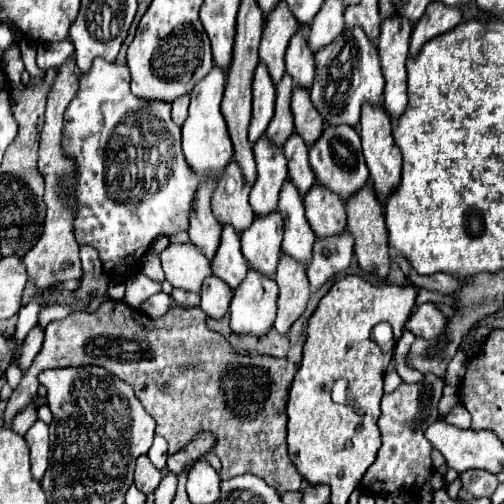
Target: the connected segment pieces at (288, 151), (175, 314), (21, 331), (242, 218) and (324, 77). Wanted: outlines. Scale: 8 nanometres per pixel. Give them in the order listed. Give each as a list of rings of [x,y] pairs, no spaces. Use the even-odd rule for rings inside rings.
[[[294,134],[284,144],[284,156],[288,160],[288,180],[298,188],[300,196],[306,196],[316,182],[308,164],[308,146]]]
[[[108,300],[96,312],[70,312],[64,320],[50,322],[44,330],[44,344],[32,366],[26,370],[20,386],[10,396],[2,424],[6,428],[12,426],[14,416],[24,410],[30,402],[34,402],[38,394],[38,374],[48,368],[66,368],[66,366],[102,366],[110,374],[116,374],[120,380],[130,384],[136,396],[142,400],[142,406],[156,420],[156,434],[166,438],[168,456],[180,452],[196,434],[214,432],[216,444],[212,446],[212,454],[216,454],[222,462],[222,470],[218,472],[222,480],[240,476],[240,474],[256,474],[268,486],[276,488],[278,494],[300,490],[302,476],[296,472],[286,452],[286,396],[288,386],[296,374],[296,364],[286,358],[274,356],[242,356],[232,350],[228,340],[222,334],[212,332],[206,326],[208,316],[196,308],[180,308],[174,306],[164,318],[150,320],[144,312],[130,308],[126,302]]]
[[[36,294],[33,299],[26,306],[21,307],[18,312],[18,321],[13,338],[15,342],[15,349],[19,351],[23,340],[29,331],[36,325],[38,320],[39,310],[41,309],[42,296]]]
[[[232,162],[216,184],[212,194],[212,210],[222,226],[232,226],[240,236],[254,222],[254,212],[248,206],[250,186],[244,182],[240,168]]]
[[[360,28],[344,30],[328,48],[322,48],[316,54],[316,76],[314,86],[310,88],[310,98],[328,126],[348,124],[356,128],[360,122],[362,104],[366,102],[372,106],[380,106],[382,90],[384,78],[380,72],[378,48],[366,38]]]

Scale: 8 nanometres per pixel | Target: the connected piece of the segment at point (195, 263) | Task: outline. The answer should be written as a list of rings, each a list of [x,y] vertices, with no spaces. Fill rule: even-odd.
[[[170,244],[160,254],[160,260],[166,280],[186,292],[200,292],[202,280],[212,274],[210,262],[192,244]]]

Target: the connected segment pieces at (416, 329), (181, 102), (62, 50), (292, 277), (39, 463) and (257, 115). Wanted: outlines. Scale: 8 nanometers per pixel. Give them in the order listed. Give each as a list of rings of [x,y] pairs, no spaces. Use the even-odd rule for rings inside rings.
[[[428,302],[428,304],[418,306],[412,312],[406,326],[414,336],[432,338],[432,336],[440,336],[440,332],[444,332],[444,328],[448,326],[448,318],[432,302]]]
[[[180,96],[178,100],[172,102],[172,120],[176,124],[184,124],[186,116],[188,116],[188,102],[190,102],[190,96]]]
[[[68,39],[62,42],[41,44],[37,48],[36,63],[42,70],[59,67],[74,54],[74,46]]]
[[[280,256],[276,284],[280,288],[278,296],[278,318],[274,328],[280,334],[286,334],[290,326],[302,316],[306,302],[310,298],[310,286],[306,280],[306,268],[292,260],[290,256]]]
[[[36,420],[34,426],[24,436],[28,448],[30,448],[30,462],[32,462],[32,476],[34,480],[42,482],[44,472],[49,466],[49,426],[42,420]]]
[[[258,64],[254,72],[254,102],[252,102],[252,120],[250,120],[250,144],[256,144],[256,140],[266,132],[272,116],[274,116],[274,102],[276,102],[276,90],[268,76],[268,70],[264,64]]]

